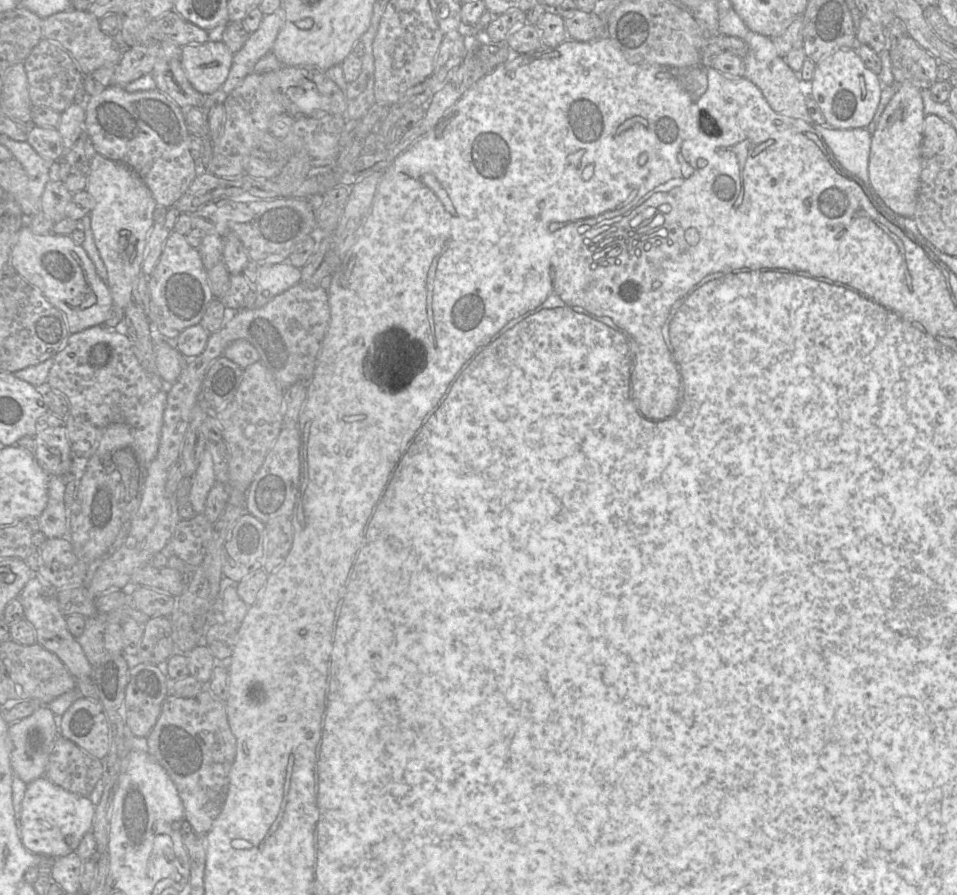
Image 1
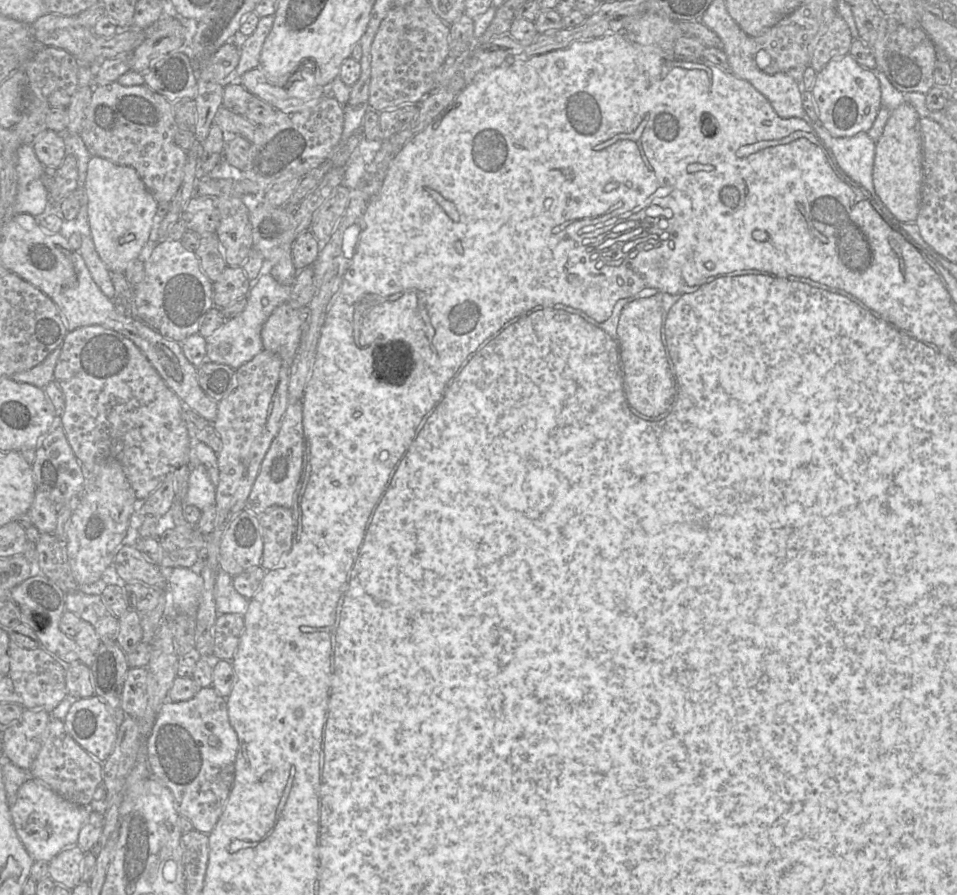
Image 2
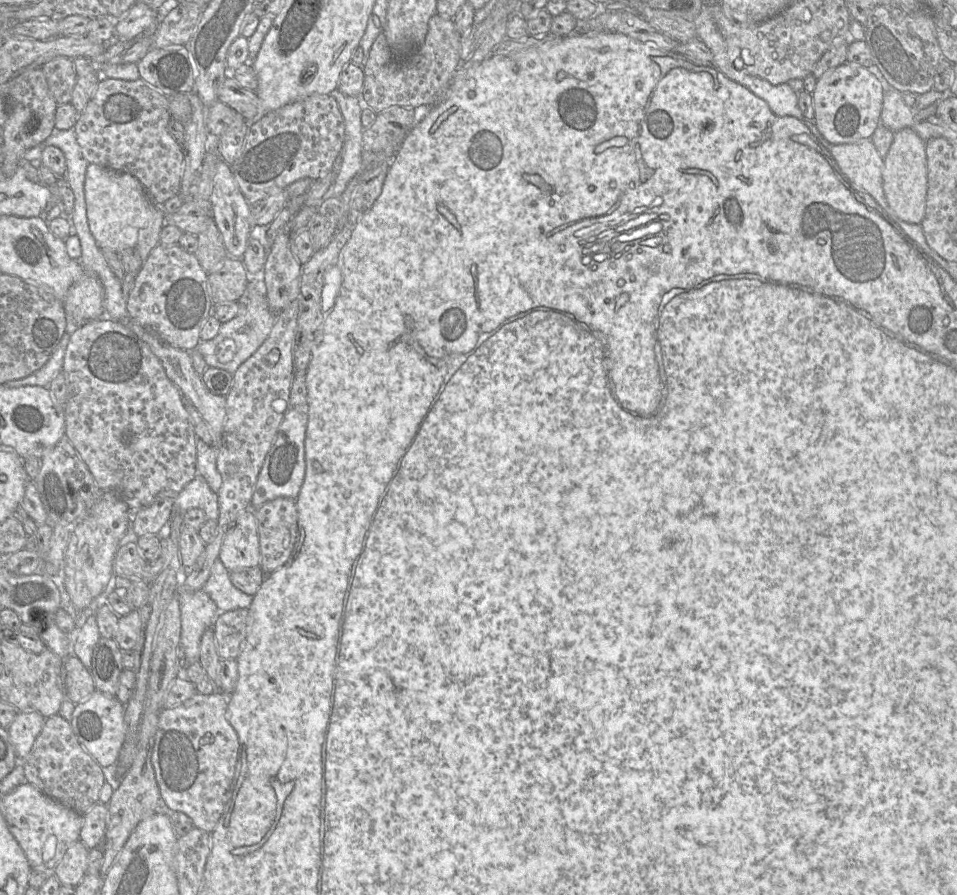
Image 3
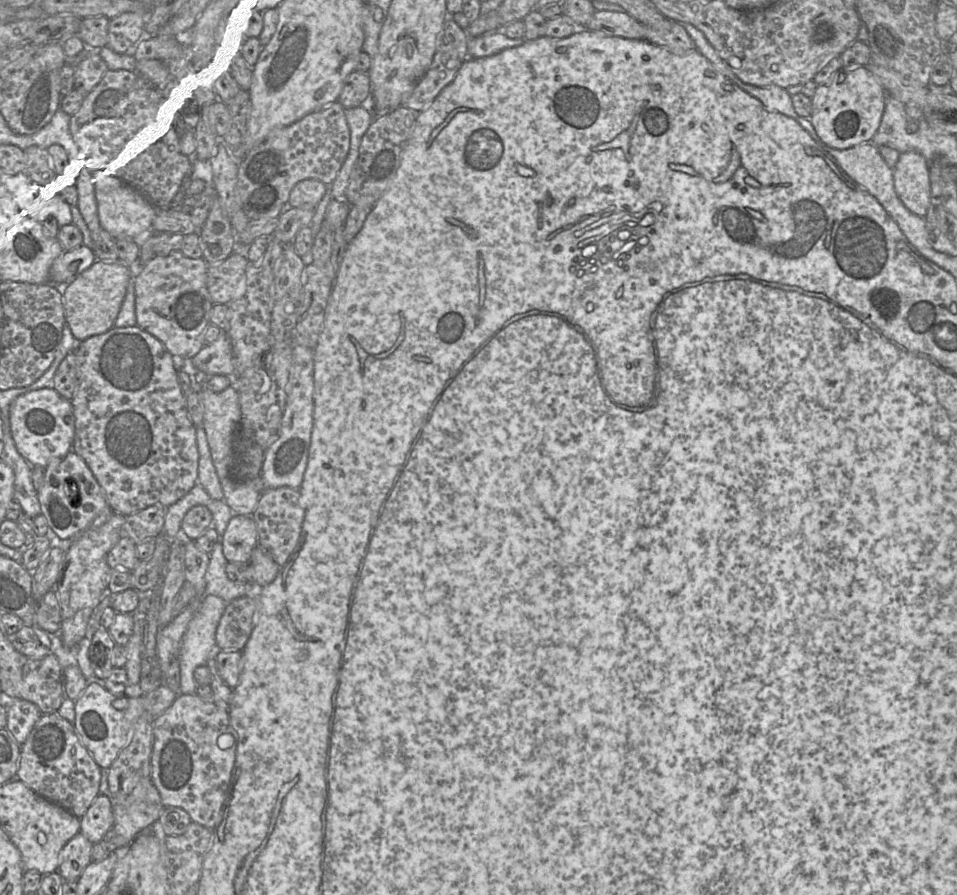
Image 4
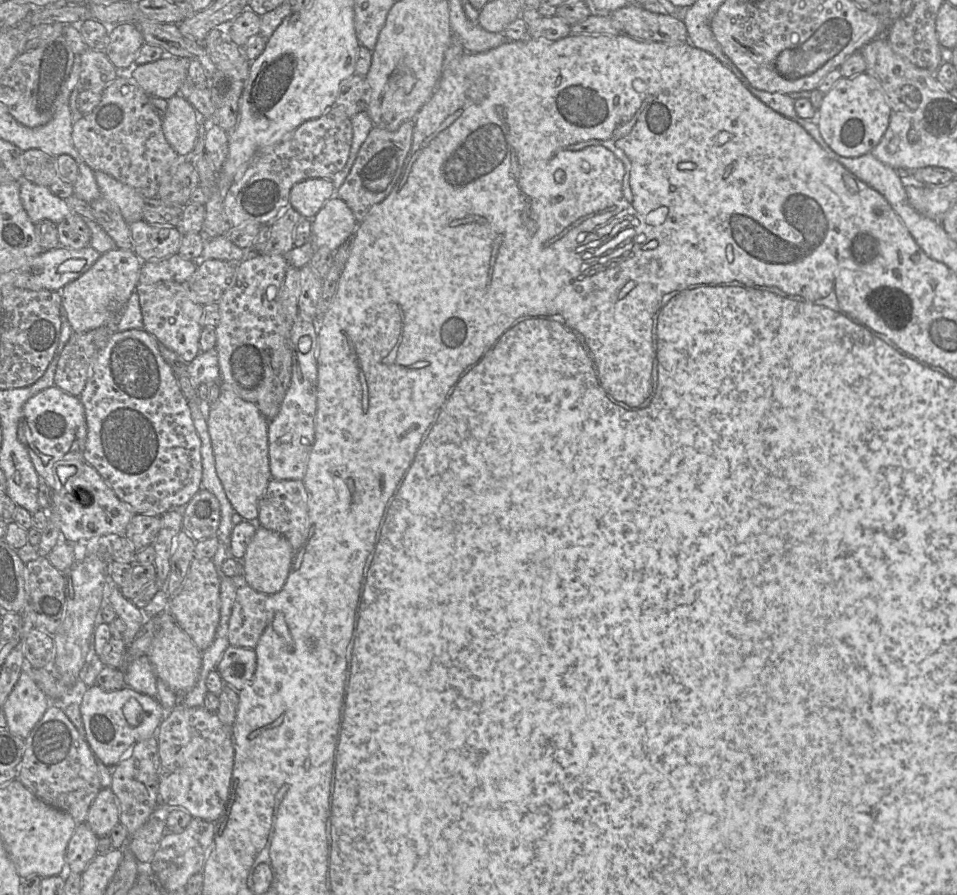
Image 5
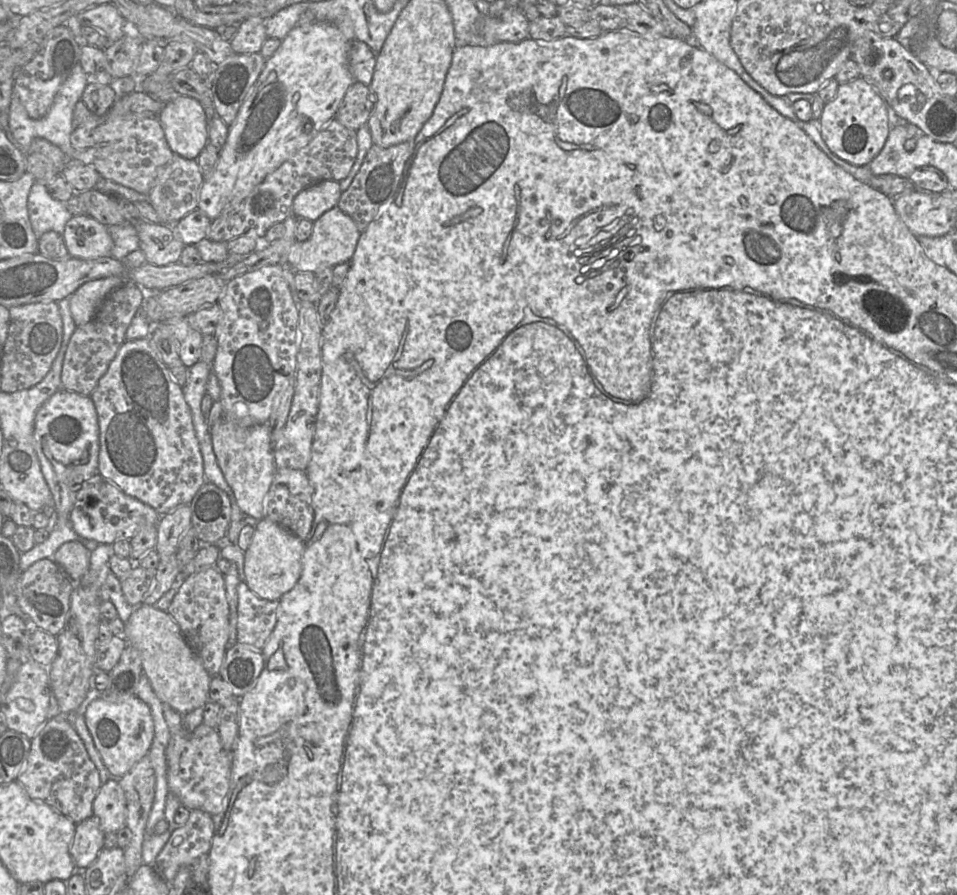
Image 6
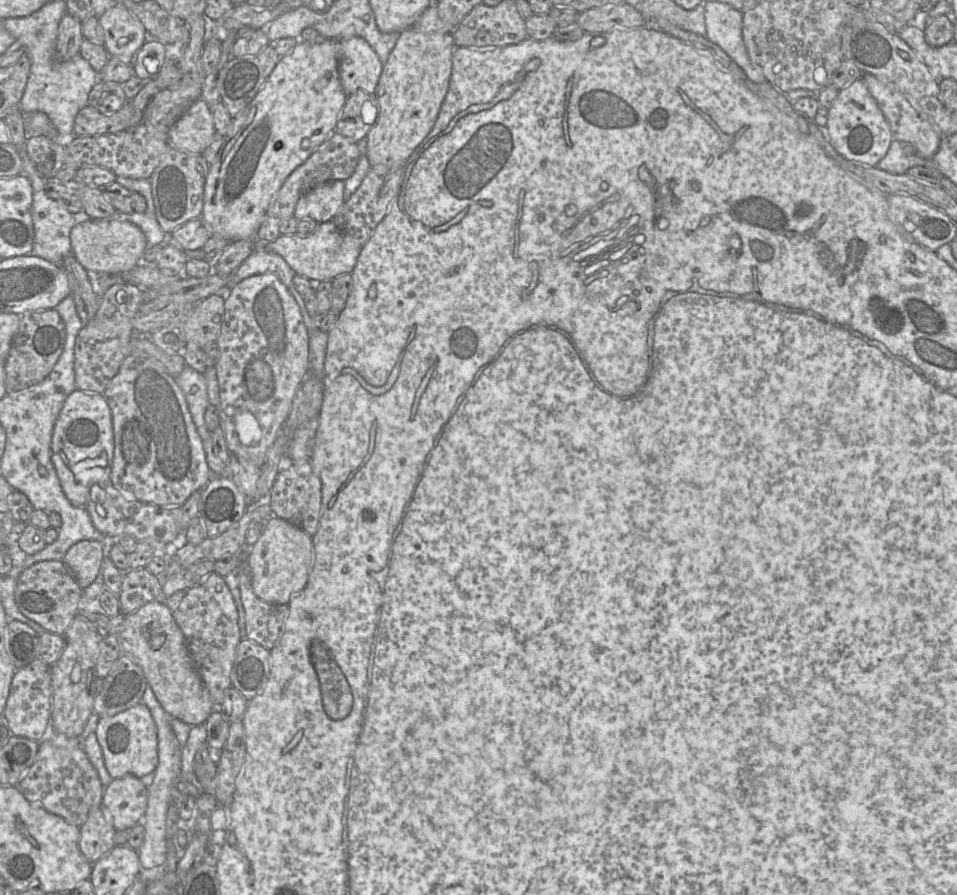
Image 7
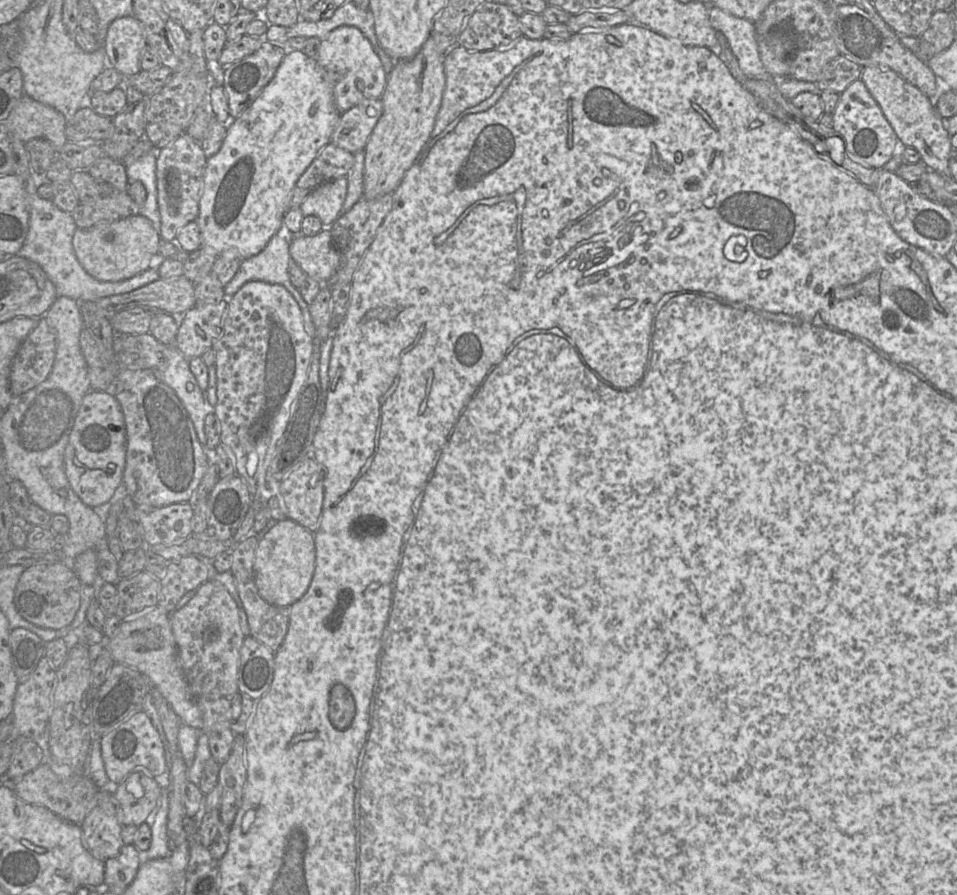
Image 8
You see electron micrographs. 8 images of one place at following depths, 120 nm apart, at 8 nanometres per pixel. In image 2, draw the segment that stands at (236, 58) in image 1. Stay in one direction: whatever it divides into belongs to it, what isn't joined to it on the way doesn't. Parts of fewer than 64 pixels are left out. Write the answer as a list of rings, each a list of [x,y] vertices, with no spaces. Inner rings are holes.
[[[274,15],[259,18],[255,31],[247,37],[242,37],[240,41],[239,62],[233,72],[231,81],[240,79],[248,70],[260,66],[262,46],[273,26],[274,19]]]

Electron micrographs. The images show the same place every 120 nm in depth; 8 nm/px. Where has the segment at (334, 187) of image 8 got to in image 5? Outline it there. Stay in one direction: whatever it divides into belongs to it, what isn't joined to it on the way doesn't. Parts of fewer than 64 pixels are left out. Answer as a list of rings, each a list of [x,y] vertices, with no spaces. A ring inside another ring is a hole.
[[[309,178],[294,184],[291,188],[289,205],[303,218],[312,219],[334,195],[335,188],[331,180]]]

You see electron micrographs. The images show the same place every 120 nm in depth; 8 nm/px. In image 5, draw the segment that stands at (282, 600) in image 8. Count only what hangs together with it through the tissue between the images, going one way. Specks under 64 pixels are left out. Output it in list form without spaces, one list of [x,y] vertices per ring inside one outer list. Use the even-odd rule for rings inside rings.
[[[258,526],[241,560],[247,585],[267,595],[279,592],[288,578],[293,556],[285,537]]]

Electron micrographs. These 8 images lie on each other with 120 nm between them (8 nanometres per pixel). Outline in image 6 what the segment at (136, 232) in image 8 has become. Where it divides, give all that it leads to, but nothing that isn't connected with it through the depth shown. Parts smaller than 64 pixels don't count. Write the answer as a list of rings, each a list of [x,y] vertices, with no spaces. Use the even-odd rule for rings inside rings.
[[[89,215],[73,216],[66,223],[62,238],[73,258],[94,260],[111,256],[113,240],[108,227]]]

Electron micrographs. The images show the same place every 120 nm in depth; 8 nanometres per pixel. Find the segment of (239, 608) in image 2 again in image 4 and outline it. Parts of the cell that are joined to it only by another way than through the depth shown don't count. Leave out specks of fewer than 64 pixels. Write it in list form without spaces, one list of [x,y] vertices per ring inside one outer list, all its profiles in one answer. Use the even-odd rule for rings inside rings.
[[[219,541],[210,554],[210,561],[206,571],[205,595],[215,595],[226,602],[244,596],[256,596],[254,583],[236,583],[226,574],[228,560],[223,555],[223,546]]]

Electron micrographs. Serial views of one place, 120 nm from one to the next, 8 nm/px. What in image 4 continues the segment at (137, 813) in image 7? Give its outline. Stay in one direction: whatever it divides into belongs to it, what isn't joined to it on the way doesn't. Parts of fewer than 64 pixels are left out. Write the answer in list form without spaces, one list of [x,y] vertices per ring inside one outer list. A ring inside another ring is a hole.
[[[99,794],[80,818],[80,832],[92,843],[99,843],[113,828],[114,815],[110,798]]]

